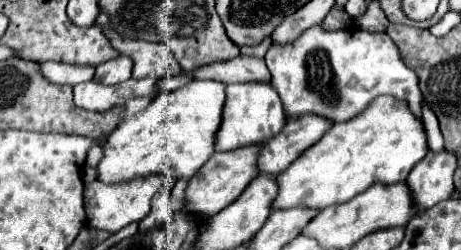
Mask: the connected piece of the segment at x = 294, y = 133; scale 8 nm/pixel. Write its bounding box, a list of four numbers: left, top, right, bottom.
[258,113,334,175]

